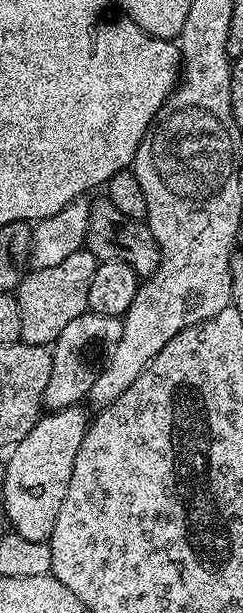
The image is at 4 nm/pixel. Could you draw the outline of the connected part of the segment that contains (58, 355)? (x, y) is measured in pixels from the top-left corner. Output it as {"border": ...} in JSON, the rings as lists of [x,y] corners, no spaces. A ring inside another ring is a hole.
{"border":[[[81,313],[54,341],[52,346],[52,375],[48,375],[48,387],[44,391],[42,400],[47,410],[69,409],[79,404],[78,400],[85,398],[90,392],[96,376],[95,370],[90,370],[90,365],[82,356],[86,353],[90,341],[97,337],[110,337],[117,339],[122,334],[122,317],[109,317],[99,313]]]}

